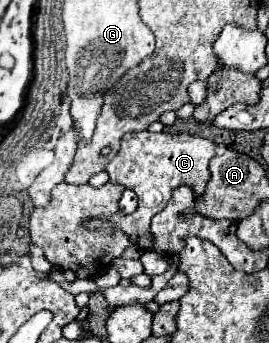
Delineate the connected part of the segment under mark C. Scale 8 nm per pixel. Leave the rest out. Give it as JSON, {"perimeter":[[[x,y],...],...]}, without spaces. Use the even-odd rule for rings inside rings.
{"perimeter":[[[138,132],[128,134],[122,140],[118,156],[108,164],[106,172],[110,174],[112,182],[118,182],[126,188],[132,188],[138,194],[138,206],[132,214],[116,212],[111,217],[90,218],[86,226],[90,230],[102,230],[103,226],[110,225],[114,230],[122,230],[134,246],[140,250],[154,250],[154,234],[150,232],[152,216],[164,208],[164,202],[172,196],[176,186],[190,186],[198,198],[204,196],[204,188],[210,180],[208,162],[216,156],[216,142],[192,136],[192,134],[154,134],[154,132]]]}

